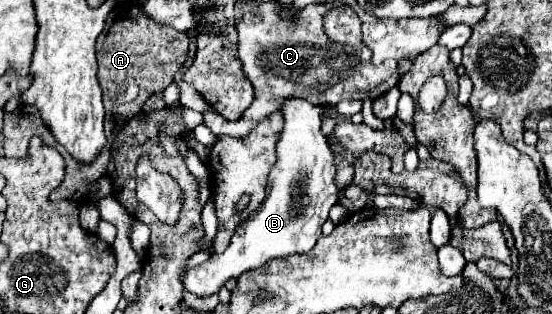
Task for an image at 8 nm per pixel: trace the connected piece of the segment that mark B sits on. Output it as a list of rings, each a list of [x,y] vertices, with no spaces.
[[[290,99],[284,103],[282,113],[284,131],[278,141],[278,161],[274,171],[270,171],[264,203],[238,225],[236,241],[230,243],[224,253],[214,253],[210,261],[186,271],[182,281],[186,291],[200,297],[218,293],[228,279],[238,279],[242,273],[254,271],[272,259],[308,253],[322,235],[320,229],[328,219],[330,209],[338,203],[334,155],[320,131],[324,109],[306,99]]]

